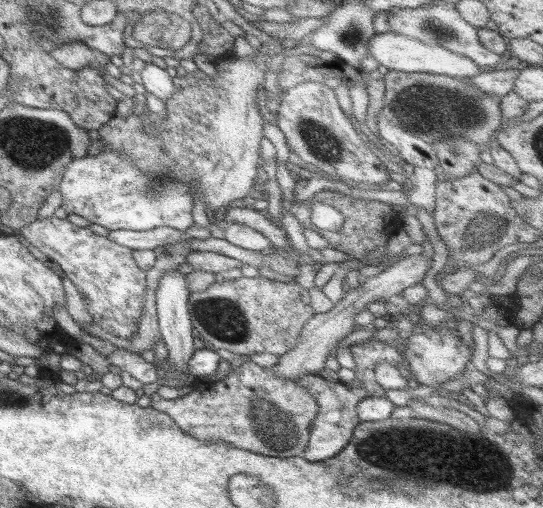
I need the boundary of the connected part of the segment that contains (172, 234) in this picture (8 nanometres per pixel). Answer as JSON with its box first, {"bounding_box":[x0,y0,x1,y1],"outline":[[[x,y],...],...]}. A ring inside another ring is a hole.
{"bounding_box":[107,226,184,250],"outline":[[[167,226],[155,227],[149,231],[117,229],[109,231],[107,239],[132,250],[154,250],[157,246],[180,242],[184,238],[182,233],[183,231]]]}

